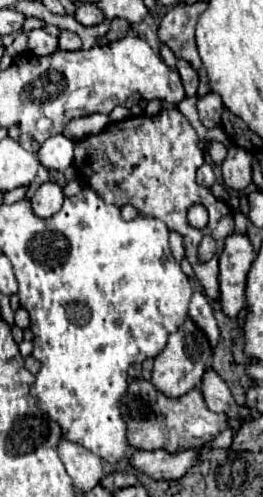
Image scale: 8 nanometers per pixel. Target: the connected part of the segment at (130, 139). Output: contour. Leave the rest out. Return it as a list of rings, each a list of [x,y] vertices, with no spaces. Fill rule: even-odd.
[[[163,108],[155,116],[131,116],[121,122],[105,126],[99,134],[89,134],[75,142],[73,166],[81,174],[83,182],[101,194],[105,202],[121,208],[125,202],[133,204],[139,214],[163,220],[169,230],[175,230],[185,240],[185,258],[195,270],[195,278],[201,282],[205,294],[211,300],[219,298],[219,254],[225,238],[233,232],[233,210],[217,200],[211,190],[195,182],[195,172],[203,164],[203,152],[193,126],[177,108]],[[193,204],[203,204],[209,212],[205,228],[197,230],[187,222],[187,210]],[[205,234],[211,234],[217,242],[215,256],[209,262],[199,264],[197,246]]]

